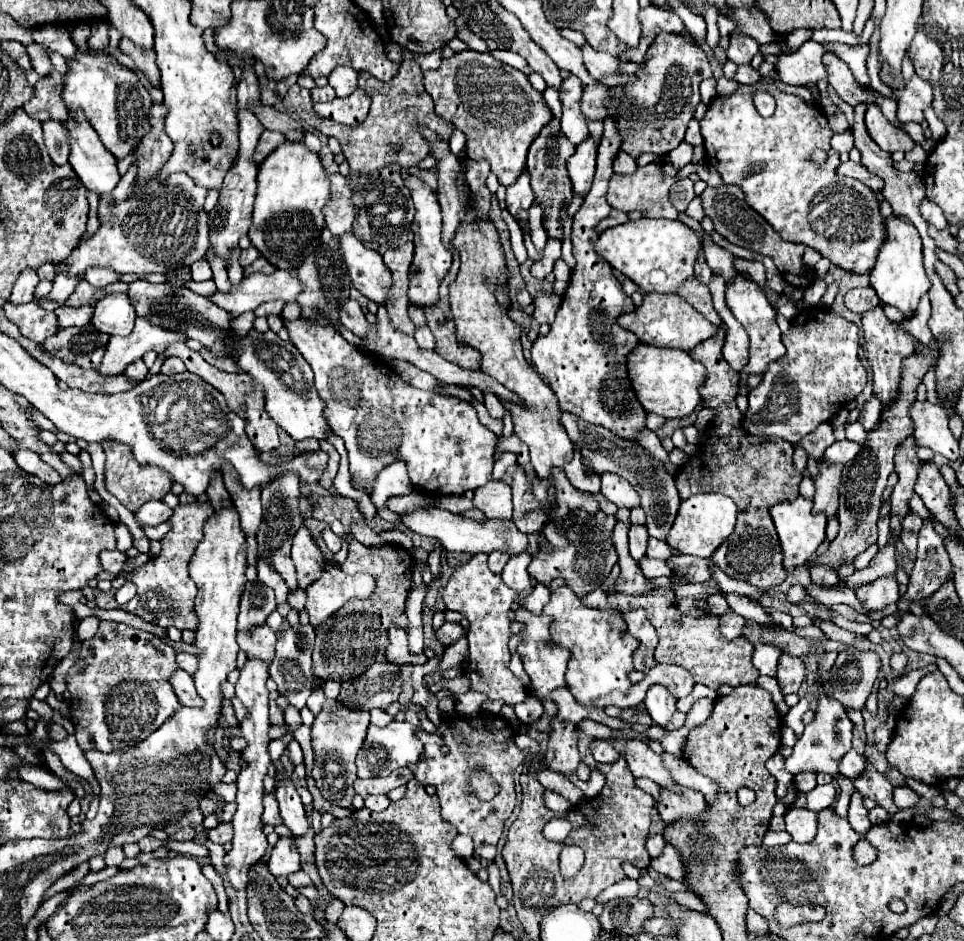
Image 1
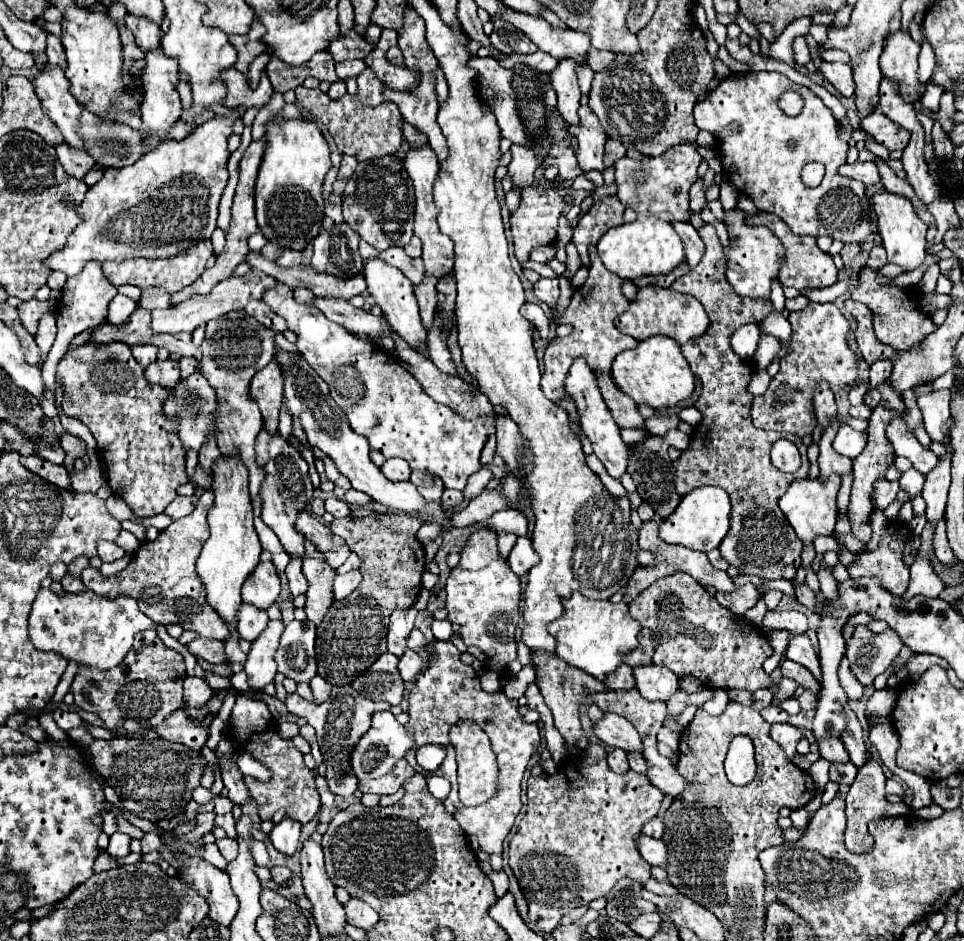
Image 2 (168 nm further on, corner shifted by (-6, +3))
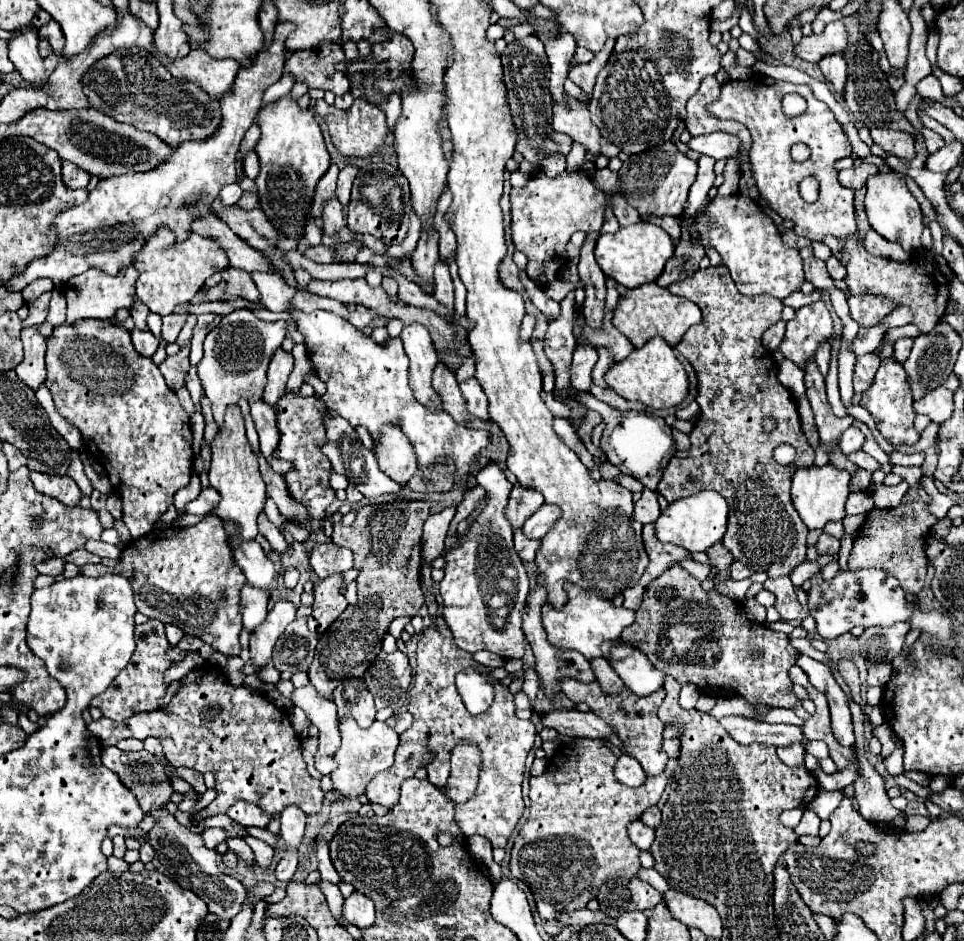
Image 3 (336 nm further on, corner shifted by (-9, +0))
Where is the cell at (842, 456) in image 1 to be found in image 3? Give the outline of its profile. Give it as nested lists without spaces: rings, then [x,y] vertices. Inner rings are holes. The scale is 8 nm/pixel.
[[[851,425],[849,429],[845,429],[843,431],[843,435],[839,437],[839,449],[845,453],[845,455],[849,455],[849,453],[853,453],[853,451],[859,451],[861,449],[861,445],[863,445],[863,433],[855,427],[855,425]]]

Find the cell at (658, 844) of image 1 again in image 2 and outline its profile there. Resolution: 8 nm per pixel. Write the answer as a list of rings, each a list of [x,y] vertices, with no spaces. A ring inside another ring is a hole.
[[[654,818],[654,820],[650,820],[650,822],[646,822],[646,824],[644,824],[642,832],[644,832],[646,836],[652,836],[652,838],[660,838],[660,836],[664,834],[664,824],[662,824],[658,818]]]

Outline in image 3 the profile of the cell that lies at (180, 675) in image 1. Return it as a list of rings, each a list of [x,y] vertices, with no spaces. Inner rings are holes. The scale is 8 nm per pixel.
[[[237,803],[227,811],[227,815],[243,827],[261,827],[261,829],[265,829],[273,819],[253,803]]]

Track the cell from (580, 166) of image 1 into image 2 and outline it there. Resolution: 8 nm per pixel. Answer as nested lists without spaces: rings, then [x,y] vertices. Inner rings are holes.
[[[580,106],[578,114],[580,114],[580,124],[570,126],[570,132],[578,138],[578,152],[576,152],[578,166],[582,170],[604,172],[602,156],[604,156],[604,144],[608,136],[600,128],[598,118],[590,112],[588,106]]]

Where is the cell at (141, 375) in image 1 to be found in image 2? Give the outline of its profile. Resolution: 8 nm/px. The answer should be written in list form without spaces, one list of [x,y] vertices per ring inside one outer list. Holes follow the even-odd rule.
[[[152,344],[132,346],[132,354],[134,354],[136,362],[138,362],[142,368],[150,366],[150,364],[156,360],[156,352],[158,352],[158,348],[156,348],[156,346],[152,346]]]

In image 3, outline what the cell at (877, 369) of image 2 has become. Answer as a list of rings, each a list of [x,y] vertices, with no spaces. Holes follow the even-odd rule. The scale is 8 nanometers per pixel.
[[[909,337],[895,341],[895,359],[897,359],[899,363],[903,363],[903,361],[909,357],[911,345],[913,345],[913,339],[909,339]]]

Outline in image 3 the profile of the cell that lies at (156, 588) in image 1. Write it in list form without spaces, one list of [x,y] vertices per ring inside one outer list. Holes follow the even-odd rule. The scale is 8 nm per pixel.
[[[209,515],[193,527],[153,529],[149,535],[129,541],[115,567],[99,563],[83,565],[79,571],[87,577],[99,577],[105,573],[127,577],[133,585],[139,613],[181,627],[187,635],[203,639],[227,657],[239,655],[239,633],[243,627],[239,591],[245,583],[245,575],[233,559],[223,523],[217,515]]]

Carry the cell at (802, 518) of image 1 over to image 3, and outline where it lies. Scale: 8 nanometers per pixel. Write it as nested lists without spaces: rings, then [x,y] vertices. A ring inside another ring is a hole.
[[[827,463],[823,467],[811,465],[811,467],[797,467],[793,473],[793,485],[791,485],[791,499],[797,507],[803,523],[809,529],[823,529],[827,521],[841,521],[845,517],[845,501],[849,497],[849,479],[851,475],[843,469],[837,469],[835,465]]]

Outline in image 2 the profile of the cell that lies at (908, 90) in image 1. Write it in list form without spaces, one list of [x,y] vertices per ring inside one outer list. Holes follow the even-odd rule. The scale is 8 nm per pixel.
[[[896,32],[886,40],[880,56],[882,76],[894,80],[898,94],[910,102],[918,102],[926,92],[926,84],[918,80],[918,52],[920,44],[916,44],[910,34]]]

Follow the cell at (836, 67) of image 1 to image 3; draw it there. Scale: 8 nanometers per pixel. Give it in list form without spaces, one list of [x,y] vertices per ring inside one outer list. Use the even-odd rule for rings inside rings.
[[[839,53],[827,55],[819,61],[819,67],[821,67],[821,73],[825,75],[825,79],[835,87],[835,91],[843,93],[845,79],[847,79],[847,63],[845,63],[843,55],[839,55]]]

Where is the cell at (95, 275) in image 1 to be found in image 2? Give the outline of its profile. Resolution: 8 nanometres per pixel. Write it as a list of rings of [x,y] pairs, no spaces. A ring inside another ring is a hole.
[[[202,240],[202,244],[196,244],[196,248],[188,248],[186,252],[180,252],[178,256],[174,258],[168,258],[168,260],[146,260],[146,258],[134,258],[134,260],[126,260],[126,262],[120,262],[120,264],[108,264],[108,262],[102,262],[102,270],[104,270],[104,276],[114,284],[114,286],[120,286],[120,284],[132,284],[132,286],[138,286],[138,288],[148,288],[148,286],[160,286],[160,288],[166,288],[166,292],[180,292],[182,288],[194,284],[200,274],[204,272],[204,266],[206,266],[206,260],[212,256],[212,244]]]

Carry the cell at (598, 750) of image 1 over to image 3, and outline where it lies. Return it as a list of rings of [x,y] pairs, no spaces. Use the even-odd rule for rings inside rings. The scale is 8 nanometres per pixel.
[[[621,755],[617,759],[617,765],[615,765],[615,775],[617,779],[627,785],[627,787],[639,787],[641,783],[645,783],[647,775],[643,771],[643,767],[639,765],[637,759],[629,757],[629,755]]]

